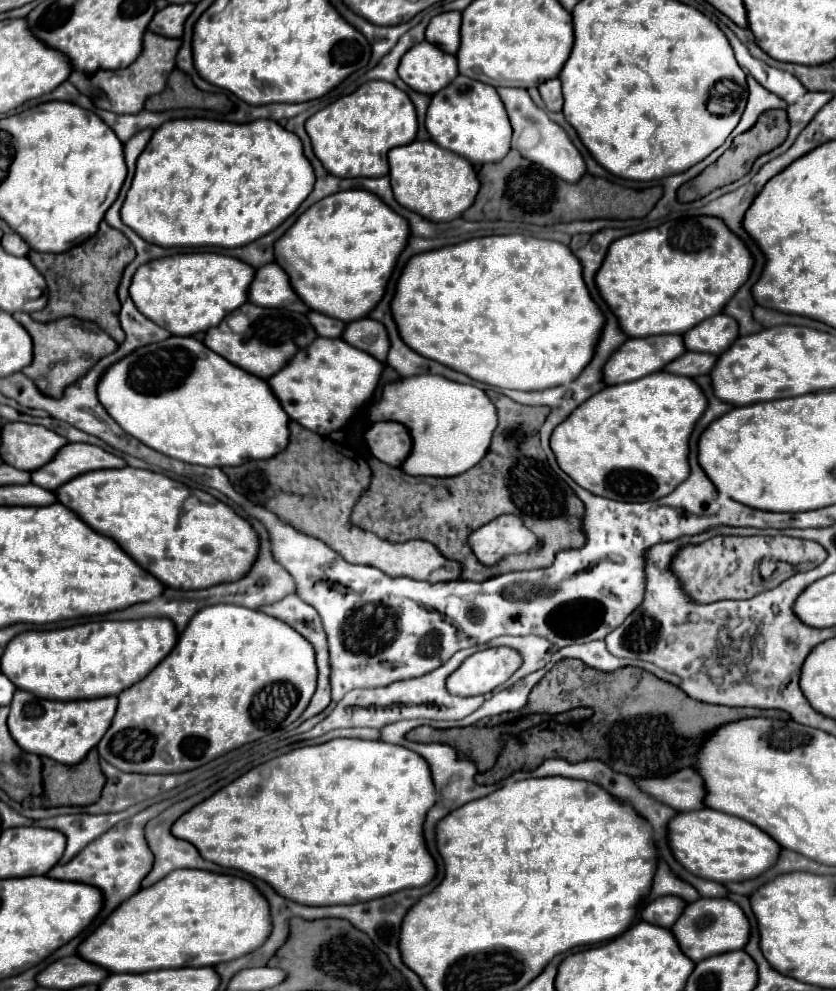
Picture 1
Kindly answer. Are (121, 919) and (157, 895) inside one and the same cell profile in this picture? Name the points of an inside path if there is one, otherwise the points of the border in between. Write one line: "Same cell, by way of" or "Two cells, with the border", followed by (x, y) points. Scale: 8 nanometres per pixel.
Same cell, by way of (136, 915)

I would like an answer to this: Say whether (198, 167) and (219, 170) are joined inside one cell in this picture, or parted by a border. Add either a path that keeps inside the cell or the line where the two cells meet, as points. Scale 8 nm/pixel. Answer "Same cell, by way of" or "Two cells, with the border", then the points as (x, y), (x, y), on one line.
Same cell, by way of (209, 168)

